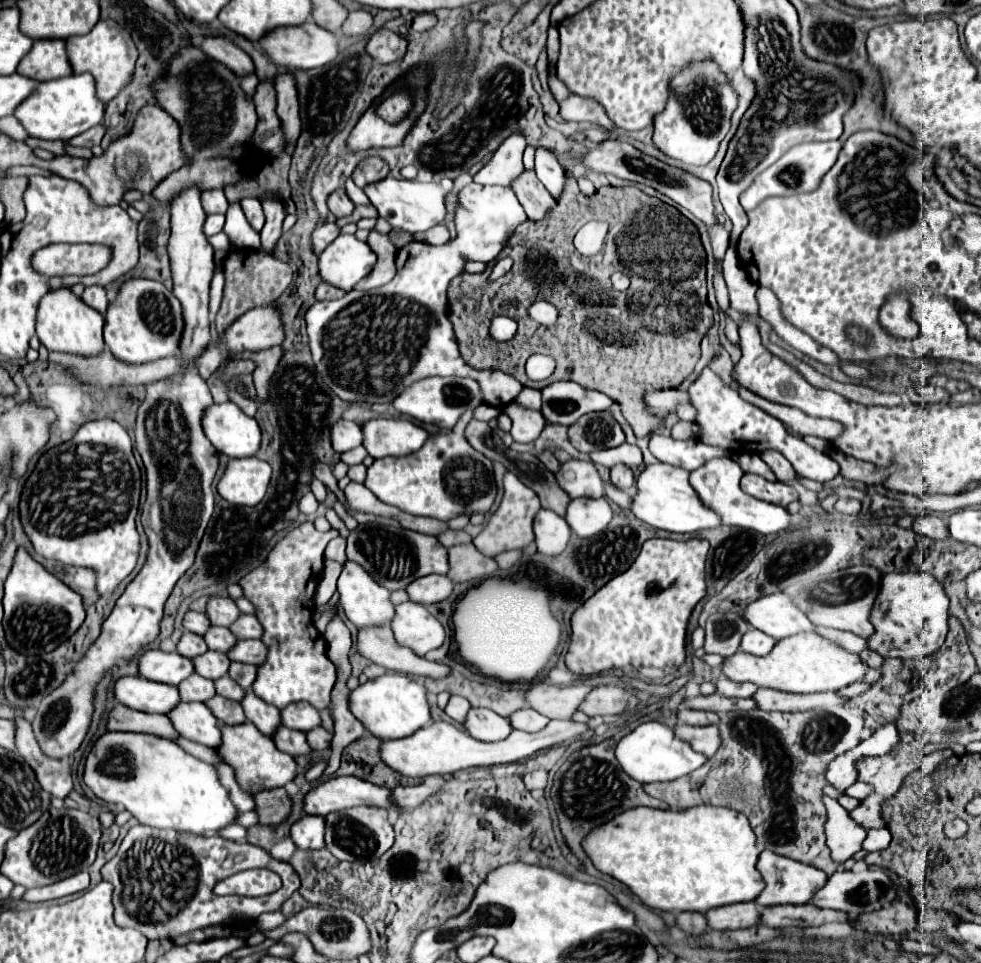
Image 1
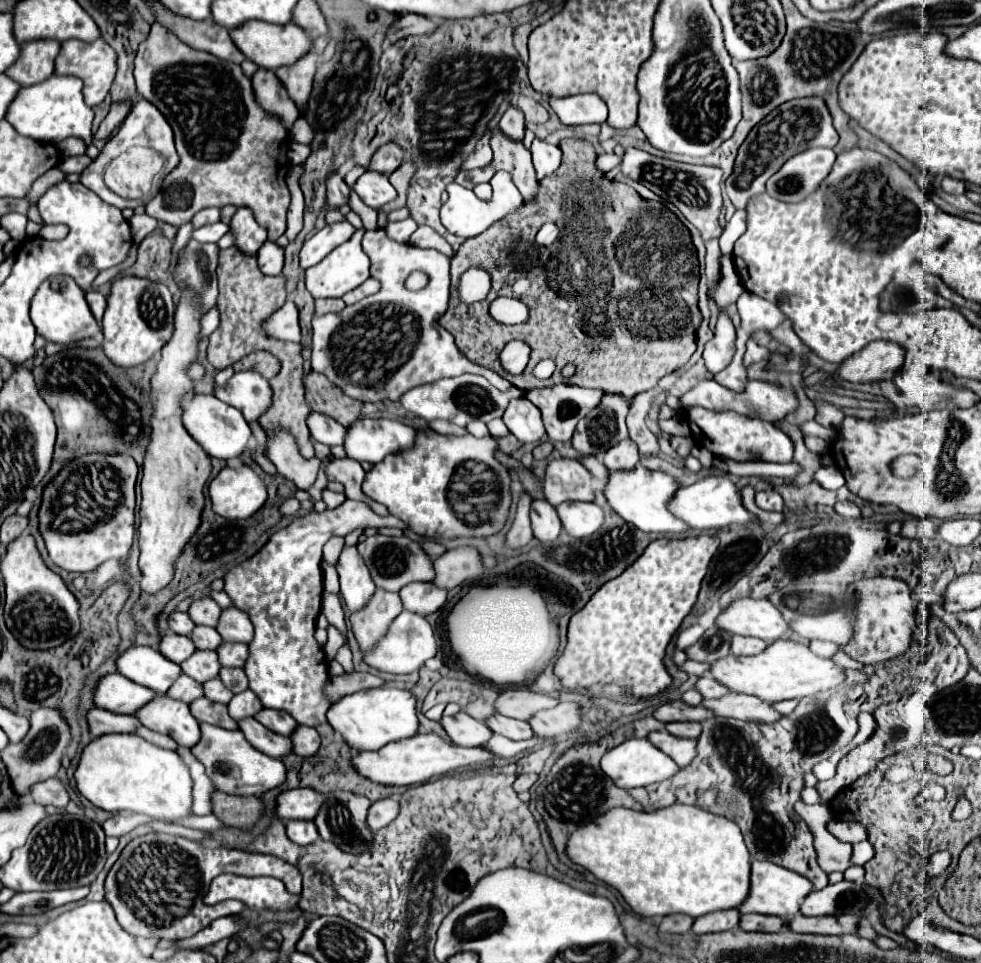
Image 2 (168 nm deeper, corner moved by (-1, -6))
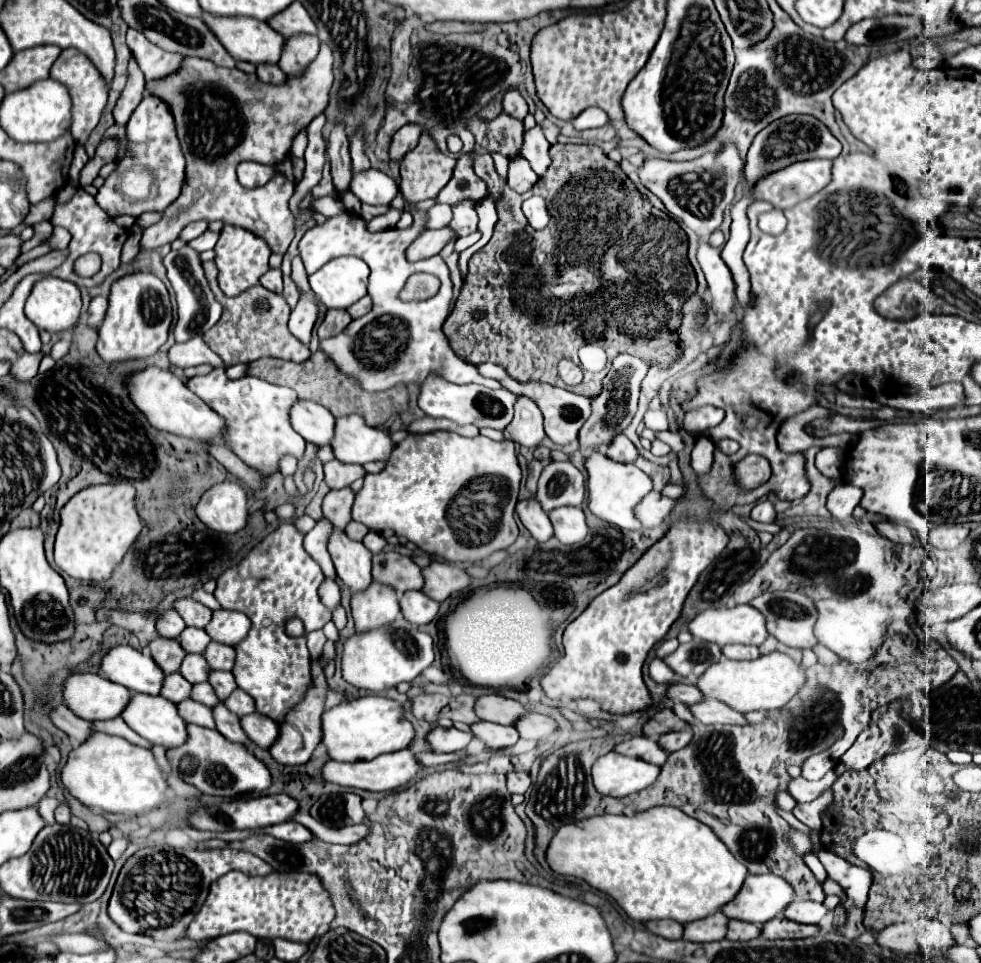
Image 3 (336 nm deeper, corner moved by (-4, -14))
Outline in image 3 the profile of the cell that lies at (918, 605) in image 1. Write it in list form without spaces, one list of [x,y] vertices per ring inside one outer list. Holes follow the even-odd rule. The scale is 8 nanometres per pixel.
[[[866,594],[838,600],[820,600],[816,602],[818,618],[814,624],[814,634],[820,644],[836,652],[840,658],[850,662],[864,662],[876,654],[876,648],[884,640],[886,622],[890,618],[888,608],[872,602]]]

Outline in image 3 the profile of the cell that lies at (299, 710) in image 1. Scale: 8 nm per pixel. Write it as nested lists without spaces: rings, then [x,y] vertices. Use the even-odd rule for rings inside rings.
[[[258,712],[240,718],[240,726],[244,734],[248,734],[248,738],[260,748],[270,748],[278,738],[278,724],[272,718]]]

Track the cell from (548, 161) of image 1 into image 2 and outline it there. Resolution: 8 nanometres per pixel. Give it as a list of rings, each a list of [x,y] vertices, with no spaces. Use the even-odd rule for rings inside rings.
[[[533,140],[531,146],[531,154],[533,154],[533,166],[537,172],[537,180],[541,182],[545,176],[553,174],[559,166],[561,166],[561,150],[559,146],[551,146],[543,140]]]

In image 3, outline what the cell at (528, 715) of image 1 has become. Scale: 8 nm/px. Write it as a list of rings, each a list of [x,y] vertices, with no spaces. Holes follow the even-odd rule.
[[[476,722],[470,726],[474,738],[486,744],[490,750],[500,750],[514,746],[518,742],[518,732],[512,730],[512,726],[502,726],[502,724],[492,724],[492,722]]]

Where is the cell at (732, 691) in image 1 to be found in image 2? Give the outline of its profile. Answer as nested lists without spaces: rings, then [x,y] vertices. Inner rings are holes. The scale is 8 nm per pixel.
[[[709,672],[703,674],[703,676],[699,678],[699,682],[695,684],[695,688],[703,694],[705,700],[711,700],[711,698],[723,698],[723,696],[727,696],[727,694],[731,692],[727,686],[717,684],[717,680],[715,680]]]

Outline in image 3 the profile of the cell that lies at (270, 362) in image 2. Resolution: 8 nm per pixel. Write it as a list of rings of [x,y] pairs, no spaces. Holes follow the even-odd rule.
[[[318,350],[316,354],[312,354],[308,360],[300,362],[300,364],[276,360],[276,358],[260,358],[260,360],[254,360],[250,364],[248,374],[262,378],[262,380],[276,384],[276,386],[288,386],[298,394],[298,398],[314,400],[314,402],[322,404],[324,408],[328,408],[334,416],[346,416],[346,414],[356,412],[356,414],[364,416],[366,424],[372,428],[382,426],[390,416],[400,414],[402,410],[408,410],[408,400],[410,400],[408,386],[404,386],[404,384],[394,386],[392,390],[386,390],[386,392],[368,394],[360,386],[360,382],[356,382],[356,378],[340,372],[340,368],[332,362],[332,358],[328,358],[322,350]],[[386,414],[388,414],[388,418],[386,418]]]

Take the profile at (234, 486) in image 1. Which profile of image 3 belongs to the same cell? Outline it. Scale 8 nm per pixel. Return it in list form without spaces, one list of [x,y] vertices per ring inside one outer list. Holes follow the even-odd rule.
[[[222,482],[206,490],[194,510],[198,520],[210,530],[220,534],[236,534],[246,526],[248,496],[240,484]]]

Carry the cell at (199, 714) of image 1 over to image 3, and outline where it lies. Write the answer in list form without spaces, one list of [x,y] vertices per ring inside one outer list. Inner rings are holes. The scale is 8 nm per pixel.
[[[132,694],[128,710],[120,716],[134,732],[152,744],[174,748],[186,740],[186,722],[178,716],[176,704],[162,696]]]

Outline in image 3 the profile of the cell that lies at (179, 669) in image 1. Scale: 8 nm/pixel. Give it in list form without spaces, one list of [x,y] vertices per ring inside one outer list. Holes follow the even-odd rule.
[[[112,646],[100,662],[104,678],[122,684],[130,692],[144,692],[156,696],[164,682],[164,672],[150,656],[132,646]]]

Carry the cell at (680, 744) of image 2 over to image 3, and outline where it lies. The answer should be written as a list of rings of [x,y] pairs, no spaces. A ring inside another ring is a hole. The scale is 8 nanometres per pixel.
[[[636,736],[632,740],[616,744],[614,752],[624,754],[624,756],[632,756],[632,758],[640,758],[640,760],[646,760],[656,766],[662,766],[668,758],[668,754],[654,740],[650,740],[646,736]]]

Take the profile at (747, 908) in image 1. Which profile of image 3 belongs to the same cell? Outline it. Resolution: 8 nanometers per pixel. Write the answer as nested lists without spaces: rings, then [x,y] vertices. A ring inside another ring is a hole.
[[[716,912],[708,918],[684,924],[682,938],[690,940],[690,942],[698,942],[698,944],[714,942],[714,940],[720,940],[726,936],[726,924],[728,924],[728,918],[722,912]]]

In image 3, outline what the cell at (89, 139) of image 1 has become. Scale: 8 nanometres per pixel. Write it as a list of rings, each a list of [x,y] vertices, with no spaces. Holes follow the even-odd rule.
[[[130,58],[128,82],[126,82],[126,88],[122,90],[122,96],[118,98],[118,104],[114,108],[114,118],[116,118],[118,126],[124,126],[130,120],[130,116],[136,110],[136,106],[140,104],[142,96],[144,96],[144,74],[136,66],[136,60]]]

